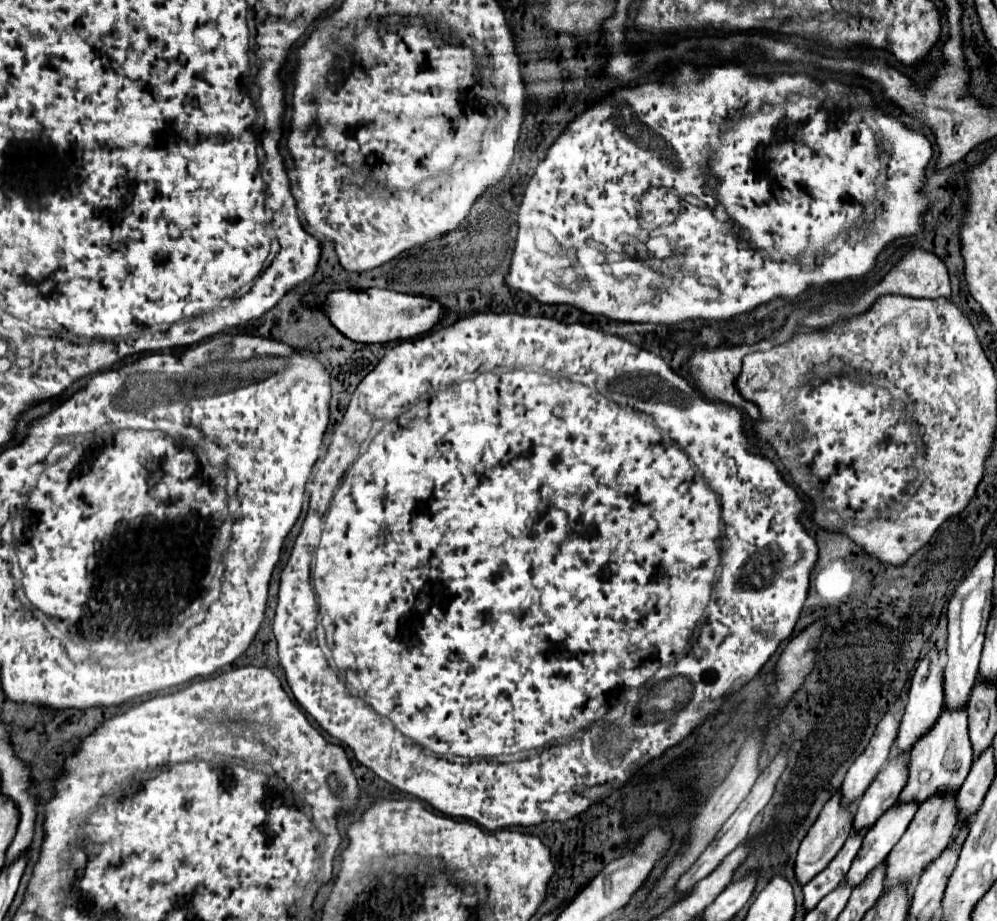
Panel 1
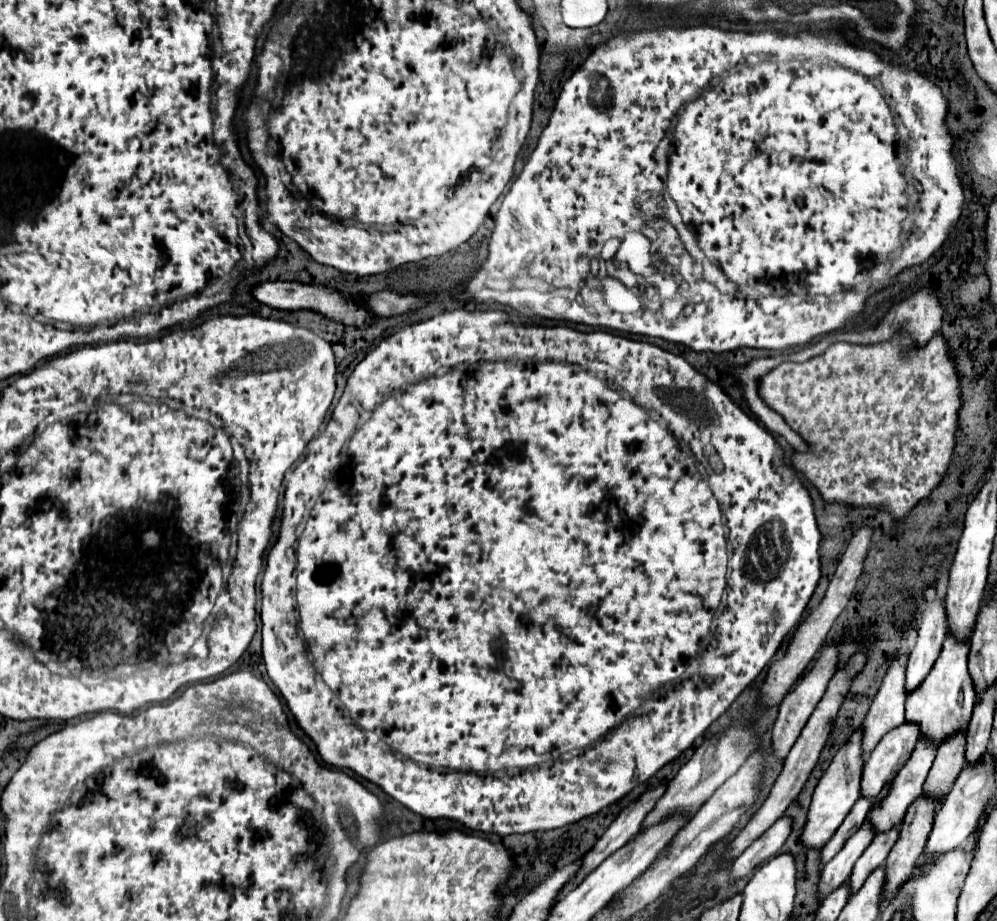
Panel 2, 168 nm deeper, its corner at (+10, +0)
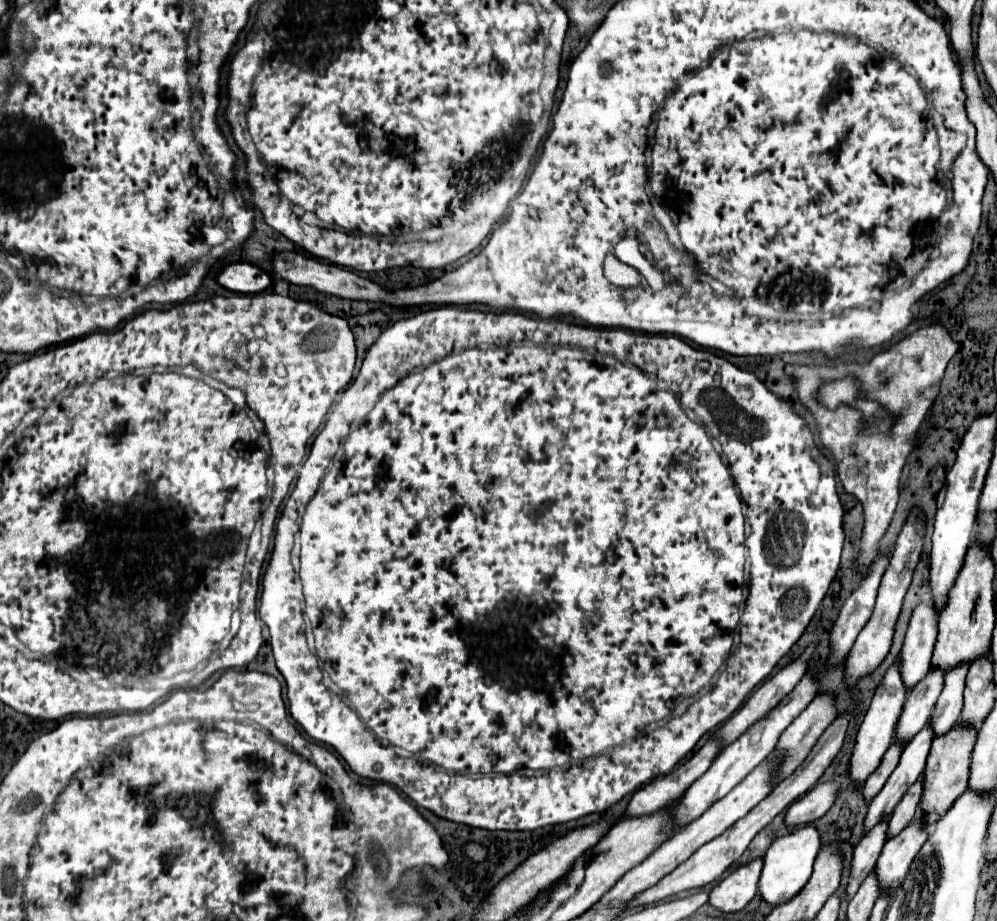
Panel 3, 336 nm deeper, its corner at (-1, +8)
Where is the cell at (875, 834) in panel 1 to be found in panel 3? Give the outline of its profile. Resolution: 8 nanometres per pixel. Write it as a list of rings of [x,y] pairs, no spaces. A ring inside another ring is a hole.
[[[969,662],[957,664],[953,670],[945,676],[945,688],[933,708],[931,726],[935,730],[935,736],[947,732],[953,728],[953,724],[959,720],[961,708],[963,708],[963,688],[965,688],[965,676],[967,676]]]

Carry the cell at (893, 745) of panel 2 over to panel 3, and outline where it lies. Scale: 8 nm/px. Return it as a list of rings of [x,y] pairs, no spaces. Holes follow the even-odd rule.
[[[931,668],[927,676],[911,688],[907,694],[903,714],[897,722],[897,732],[895,738],[907,744],[931,718],[935,700],[939,698],[939,692],[943,690],[943,670]]]

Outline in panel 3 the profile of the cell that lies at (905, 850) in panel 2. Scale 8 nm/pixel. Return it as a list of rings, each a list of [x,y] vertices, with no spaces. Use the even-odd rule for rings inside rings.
[[[957,722],[951,732],[945,732],[943,736],[937,736],[933,740],[927,766],[925,766],[925,786],[923,786],[923,802],[921,808],[927,812],[925,820],[937,822],[943,812],[957,800],[959,792],[963,792],[969,786],[969,764],[971,764],[971,752],[977,740],[977,728],[969,724]]]

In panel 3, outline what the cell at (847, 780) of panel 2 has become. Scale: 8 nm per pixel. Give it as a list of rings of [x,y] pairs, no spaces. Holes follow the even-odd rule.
[[[899,658],[889,666],[889,670],[885,672],[881,684],[877,686],[877,692],[871,700],[871,706],[865,714],[865,720],[857,732],[857,742],[855,742],[855,750],[853,750],[853,756],[851,756],[851,768],[849,768],[849,774],[851,774],[851,780],[855,784],[863,784],[869,774],[879,766],[879,760],[883,758],[883,754],[887,752],[889,744],[893,742],[893,736],[895,736],[895,724],[903,712],[903,704],[905,704],[905,696],[907,696],[907,686],[903,684],[903,678],[899,674]]]

